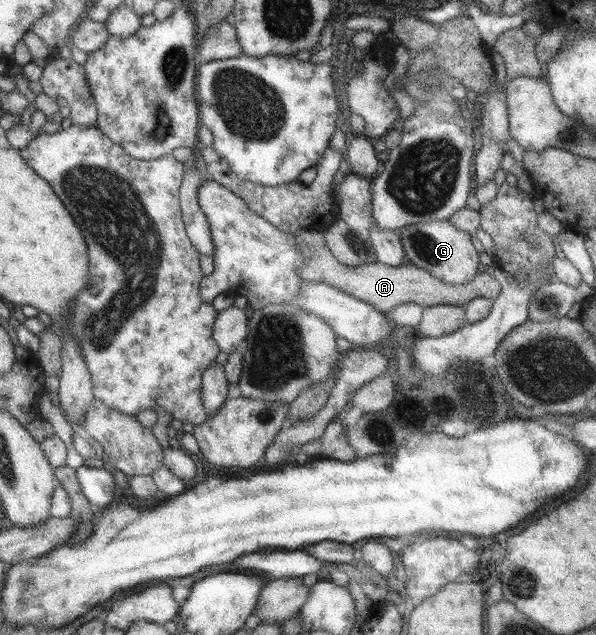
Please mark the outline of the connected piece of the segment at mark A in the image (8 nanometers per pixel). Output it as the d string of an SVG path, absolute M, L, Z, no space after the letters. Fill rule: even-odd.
M301 229L298 234L302 266L298 269L299 279L313 283L326 283L339 291L360 299L373 309L388 313L403 303L411 302L423 308L446 304L464 308L465 303L474 297L495 299L500 293L500 285L485 272L477 272L475 277L463 285L449 285L431 275L428 271L405 262L399 267L389 267L378 261L351 267L339 263L327 248L319 230Z

